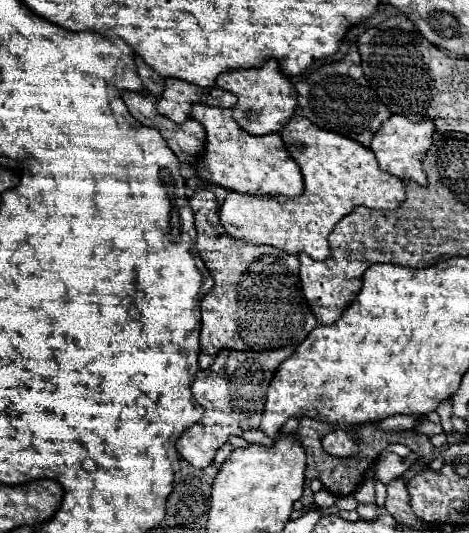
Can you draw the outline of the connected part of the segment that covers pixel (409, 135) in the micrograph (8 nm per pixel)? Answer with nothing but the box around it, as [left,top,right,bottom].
[370,114,434,184]

